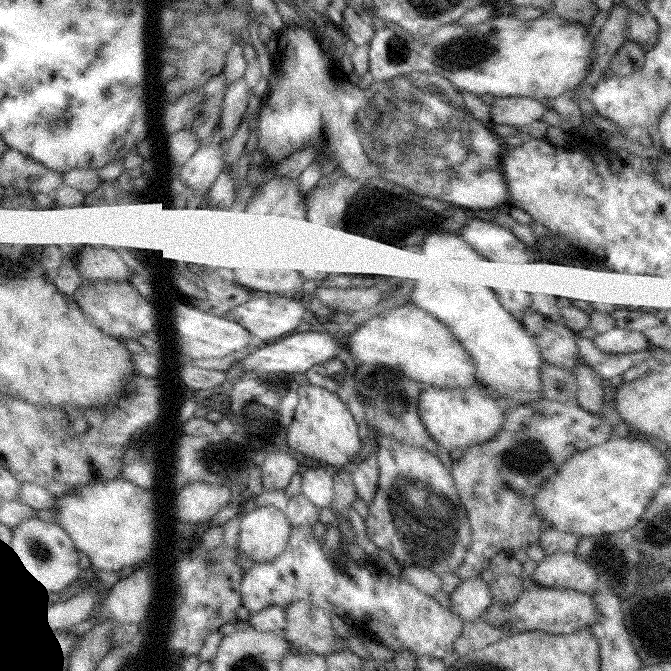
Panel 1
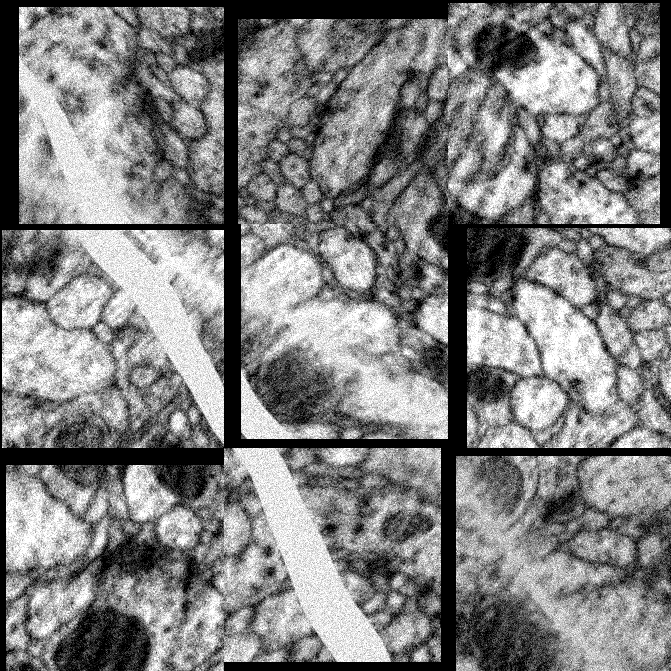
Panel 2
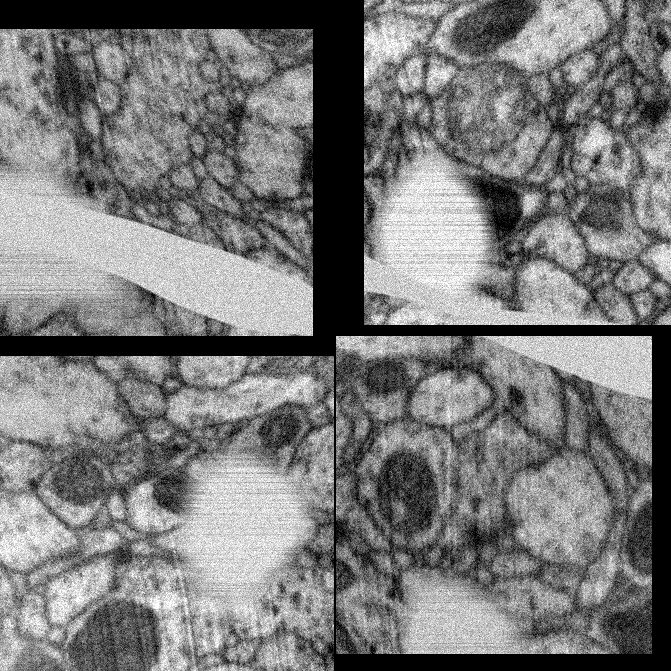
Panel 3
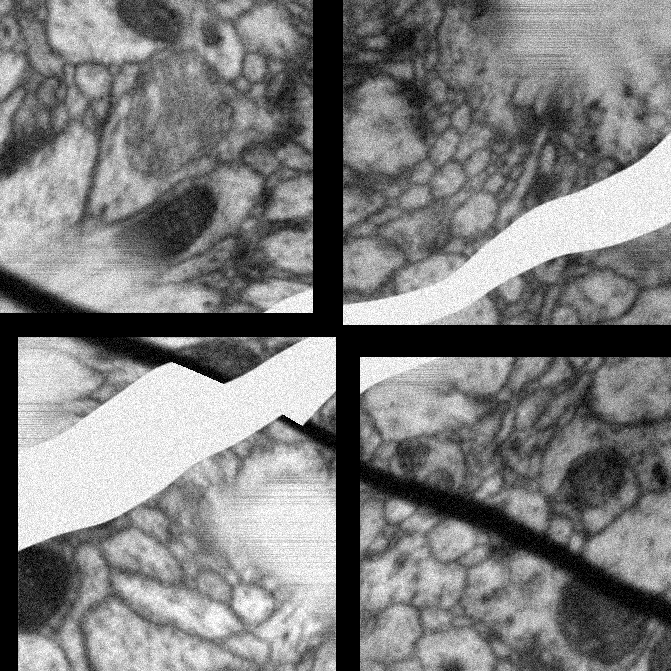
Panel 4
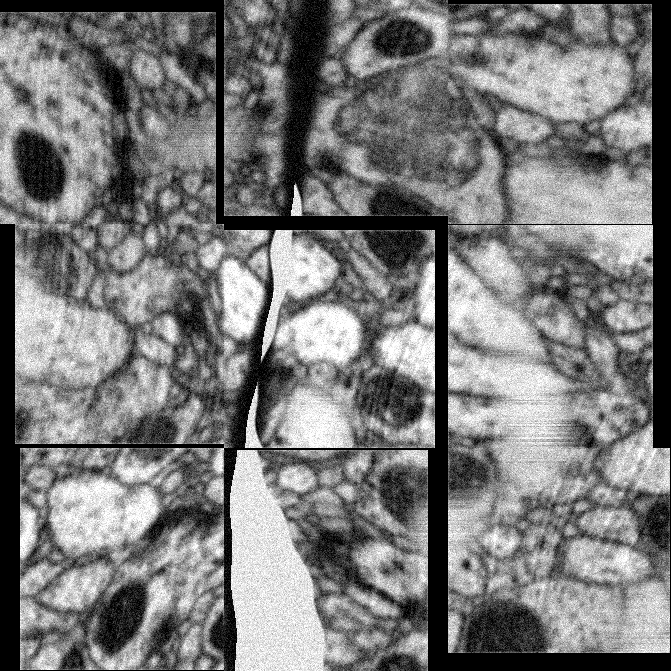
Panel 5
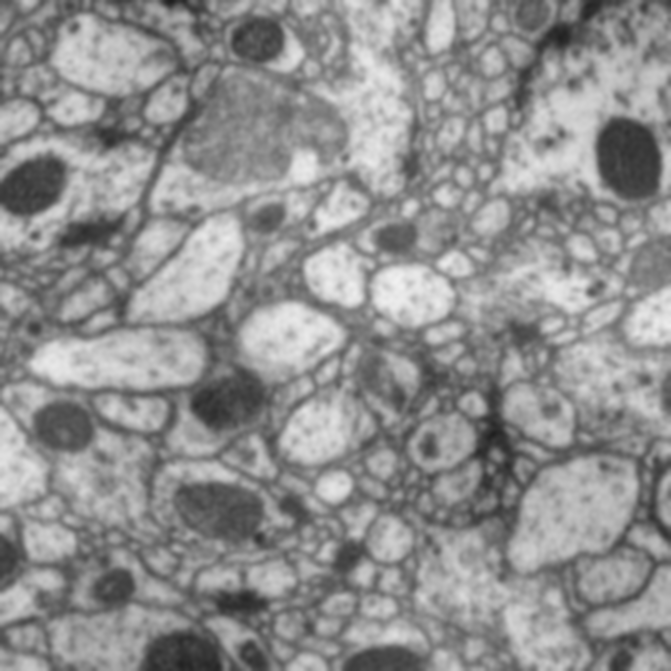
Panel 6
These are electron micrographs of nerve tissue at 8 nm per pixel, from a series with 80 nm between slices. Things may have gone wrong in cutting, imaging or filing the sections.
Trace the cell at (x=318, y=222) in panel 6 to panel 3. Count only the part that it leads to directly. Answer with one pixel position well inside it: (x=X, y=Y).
(x=292, y=224)

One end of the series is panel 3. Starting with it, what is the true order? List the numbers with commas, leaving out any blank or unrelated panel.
3, 2, 4, 1, 5, 6

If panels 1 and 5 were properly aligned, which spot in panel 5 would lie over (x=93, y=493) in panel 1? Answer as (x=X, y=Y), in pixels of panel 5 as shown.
(x=78, y=478)

